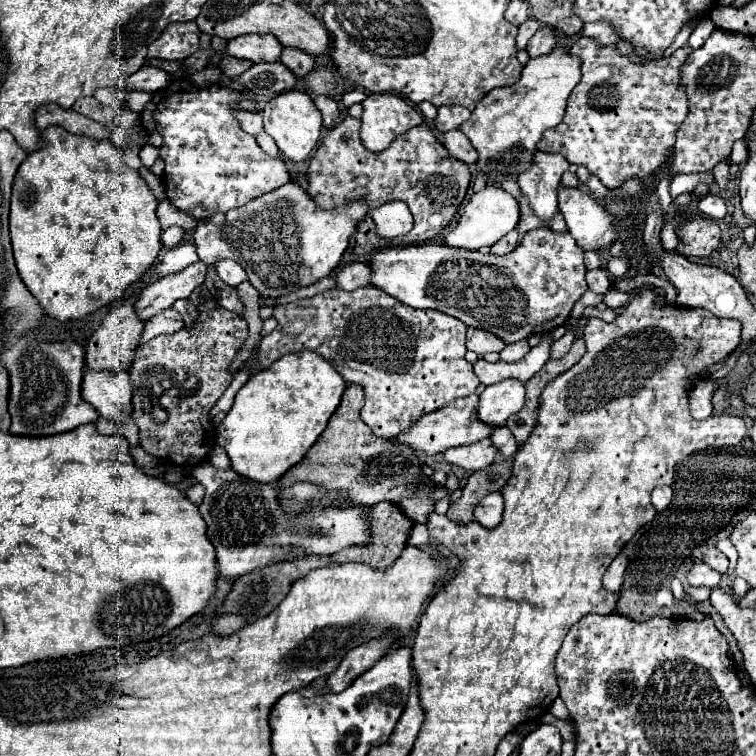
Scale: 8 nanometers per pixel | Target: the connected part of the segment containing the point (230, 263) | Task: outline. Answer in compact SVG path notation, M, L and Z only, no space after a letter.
M221 260L221 262L215 264L215 270L217 270L219 278L221 278L225 284L233 286L233 288L237 288L241 282L247 280L245 270L243 270L235 260Z

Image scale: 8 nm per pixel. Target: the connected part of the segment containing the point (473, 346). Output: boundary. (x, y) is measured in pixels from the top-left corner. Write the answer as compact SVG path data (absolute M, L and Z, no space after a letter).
M469 328L467 330L467 350L483 356L487 352L501 352L503 350L503 340L495 338L493 334L487 334L485 330L475 330Z

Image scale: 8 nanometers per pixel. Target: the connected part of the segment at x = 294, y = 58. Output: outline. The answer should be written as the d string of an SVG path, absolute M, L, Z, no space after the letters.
M283 48L281 62L297 76L297 80L305 78L315 66L315 60L297 48Z

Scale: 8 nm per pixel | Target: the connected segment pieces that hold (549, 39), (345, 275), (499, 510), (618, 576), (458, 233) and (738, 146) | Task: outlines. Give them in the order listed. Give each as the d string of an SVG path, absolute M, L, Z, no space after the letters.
M545 24L527 42L527 50L529 50L531 58L537 58L541 54L551 52L553 46L555 46L555 32L551 30L551 26L545 26Z
M349 262L335 276L335 282L337 282L337 288L341 290L357 290L357 288L369 286L369 276L371 276L371 270L365 262Z
M501 492L489 494L487 498L481 500L481 506L475 508L475 522L479 522L487 530L499 526L501 518L503 518L503 496L501 496Z
M619 554L611 566L607 568L605 576L603 576L603 586L609 590L609 592L619 592L621 584L623 584L623 574L625 574L625 568L627 568L627 556L625 554Z
M487 184L483 190L473 194L471 202L461 212L455 230L449 236L445 236L443 242L447 246L469 248L469 250L479 250L481 246L493 246L497 240L501 240L507 232L511 232L517 226L519 218L521 218L519 202L511 194L507 194L501 186Z
M743 138L743 140L735 142L729 162L731 162L731 164L743 164L745 160L747 160L747 144L745 144L745 138Z

